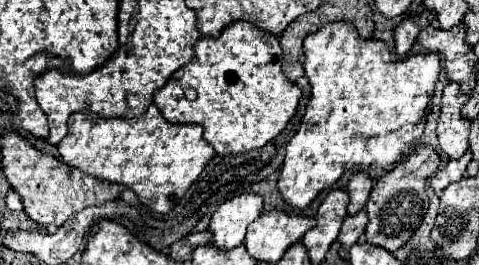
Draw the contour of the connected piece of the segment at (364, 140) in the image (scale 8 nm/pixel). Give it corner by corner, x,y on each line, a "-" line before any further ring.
330,23
308,35
304,39
304,57
306,77
310,81
310,101
300,129
286,145
286,159
278,179
282,199
294,209
306,209
322,189
332,187
344,171
352,167
382,167
388,171
410,153
424,131
426,109
440,73
438,55
420,53
398,59
382,41
358,39
350,23

